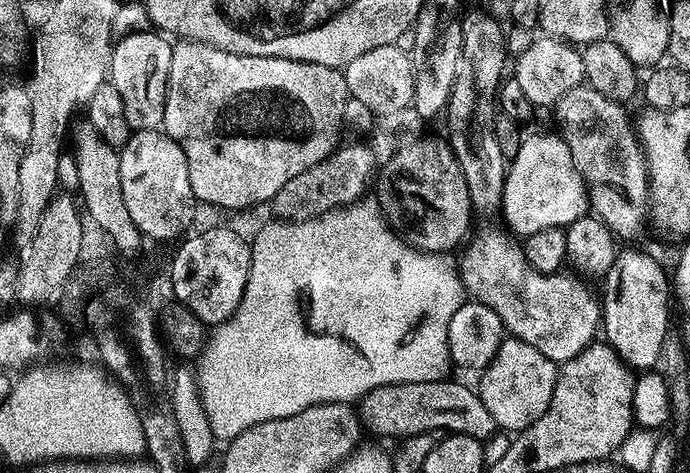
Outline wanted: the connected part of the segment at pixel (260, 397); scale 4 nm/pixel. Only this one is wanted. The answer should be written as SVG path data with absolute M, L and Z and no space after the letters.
M362 198L355 204L336 208L313 220L276 220L267 224L250 243L250 274L246 290L242 294L242 302L226 323L215 325L211 329L204 351L198 358L202 402L206 406L206 418L210 418L210 430L216 435L217 441L233 440L238 438L238 434L242 434L242 430L258 426L258 422L290 418L290 414L298 414L310 406L359 402L372 390L378 390L378 386L430 382L445 379L449 375L447 327L450 326L454 312L466 301L466 291L457 261L452 261L451 255L442 252L419 252L417 248L404 243L403 238L392 231L392 225L385 220L384 213L380 211L375 199Z

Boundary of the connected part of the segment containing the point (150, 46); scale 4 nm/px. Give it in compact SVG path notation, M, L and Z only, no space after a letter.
M151 31L132 32L122 38L120 36L113 46L110 83L122 98L126 122L133 132L155 132L164 123L172 44L167 35Z

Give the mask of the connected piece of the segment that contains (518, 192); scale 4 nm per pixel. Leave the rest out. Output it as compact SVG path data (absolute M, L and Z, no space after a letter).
M536 132L533 136L525 135L518 146L518 154L507 165L504 193L499 207L504 210L504 220L508 223L507 231L513 237L523 238L530 234L538 234L538 230L550 228L567 229L579 216L589 211L588 190L584 187L582 174L574 166L574 158L559 134L552 136L548 132Z

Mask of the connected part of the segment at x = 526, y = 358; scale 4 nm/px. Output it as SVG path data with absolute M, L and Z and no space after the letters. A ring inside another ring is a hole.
M515 338L503 339L493 360L478 376L480 397L486 402L486 410L490 410L497 429L515 434L538 422L538 418L546 414L546 406L550 406L557 371L558 364L529 343Z

